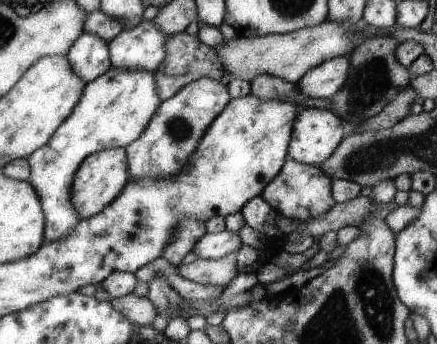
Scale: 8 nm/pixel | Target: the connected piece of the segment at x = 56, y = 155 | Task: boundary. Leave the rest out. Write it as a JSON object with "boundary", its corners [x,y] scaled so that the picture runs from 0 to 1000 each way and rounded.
{"boundary":[[[256,192],[238,218],[201,244],[195,282],[151,358],[130,375],[119,410],[66,456],[76,485],[69,529],[92,561],[108,619],[105,709],[165,680],[188,642],[167,587],[172,520],[185,480],[211,448],[247,430],[286,430],[320,401],[371,297],[357,212],[334,201],[307,206]]]}

